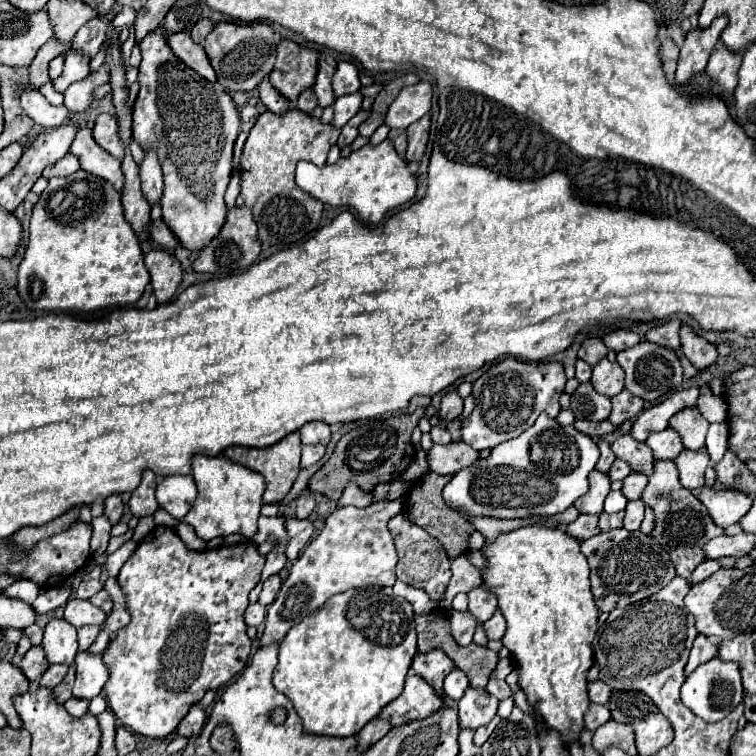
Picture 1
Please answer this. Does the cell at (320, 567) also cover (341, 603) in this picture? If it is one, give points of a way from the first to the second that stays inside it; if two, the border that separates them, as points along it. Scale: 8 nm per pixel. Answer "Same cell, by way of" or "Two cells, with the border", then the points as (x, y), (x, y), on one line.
Two cells, with the border (279, 643), (294, 626), (300, 624), (308, 614), (321, 608), (336, 594), (341, 594), (352, 588), (361, 588), (369, 585), (393, 587)

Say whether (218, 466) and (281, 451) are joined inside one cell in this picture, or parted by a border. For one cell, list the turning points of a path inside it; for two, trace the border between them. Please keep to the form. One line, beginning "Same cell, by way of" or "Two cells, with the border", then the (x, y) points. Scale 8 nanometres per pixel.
Two cells, with the border (222, 454), (227, 459), (262, 474), (263, 481), (266, 483), (263, 504)

